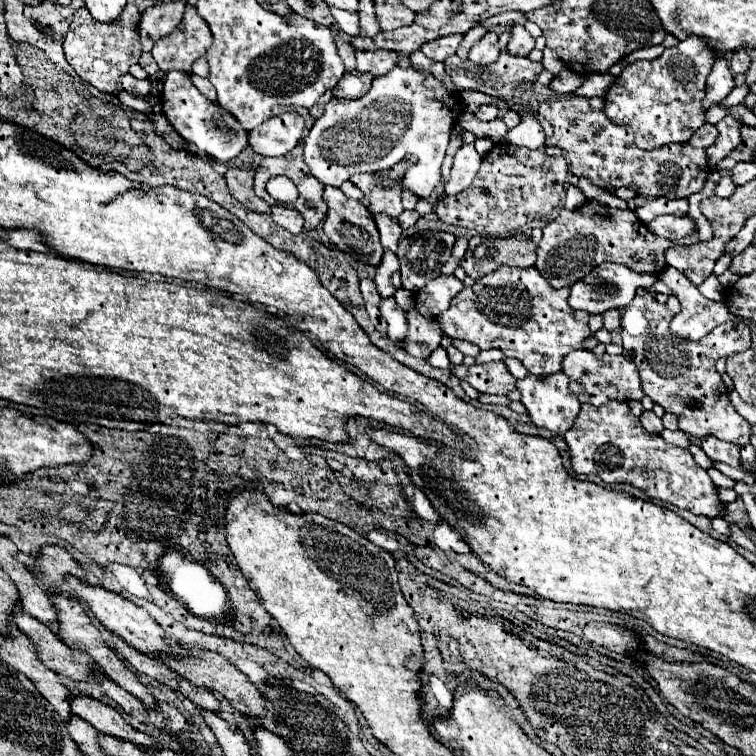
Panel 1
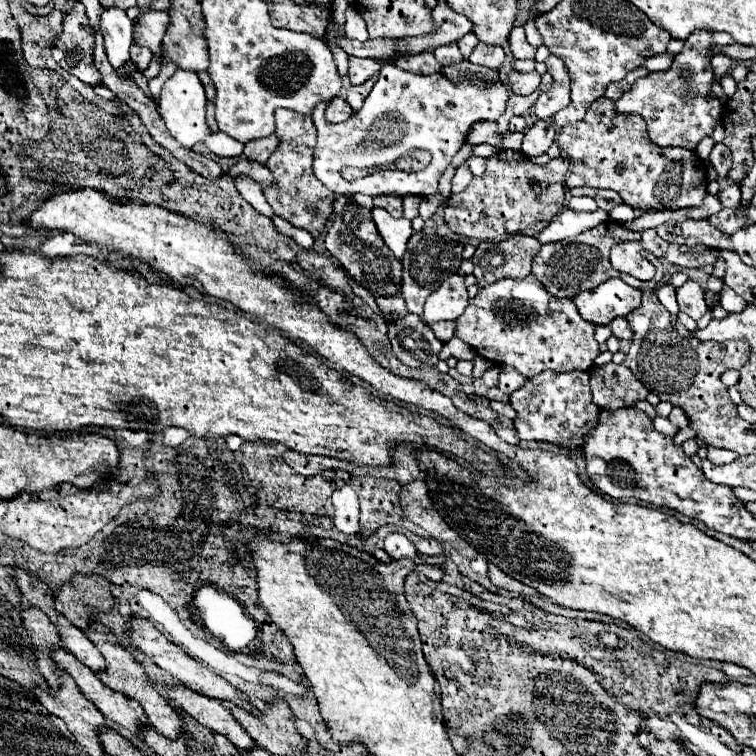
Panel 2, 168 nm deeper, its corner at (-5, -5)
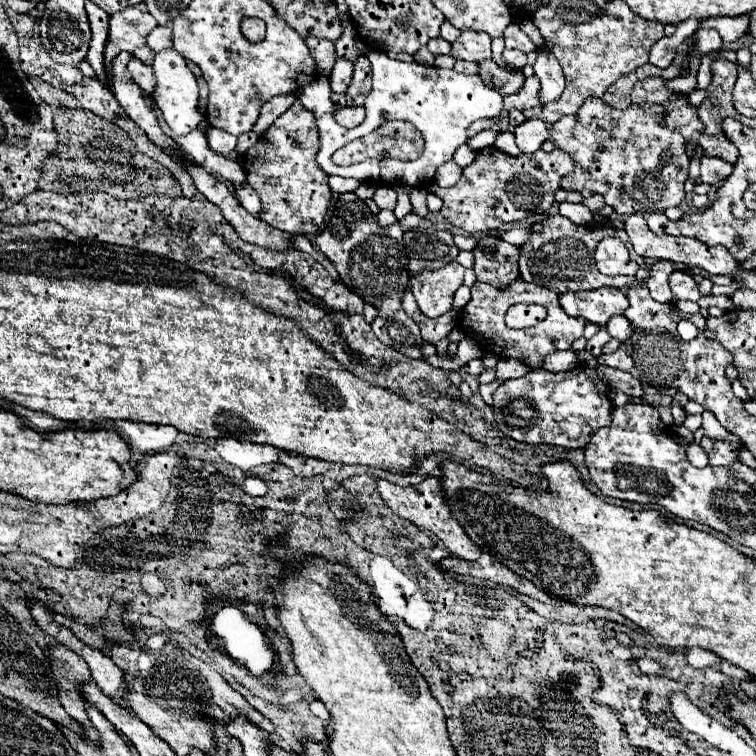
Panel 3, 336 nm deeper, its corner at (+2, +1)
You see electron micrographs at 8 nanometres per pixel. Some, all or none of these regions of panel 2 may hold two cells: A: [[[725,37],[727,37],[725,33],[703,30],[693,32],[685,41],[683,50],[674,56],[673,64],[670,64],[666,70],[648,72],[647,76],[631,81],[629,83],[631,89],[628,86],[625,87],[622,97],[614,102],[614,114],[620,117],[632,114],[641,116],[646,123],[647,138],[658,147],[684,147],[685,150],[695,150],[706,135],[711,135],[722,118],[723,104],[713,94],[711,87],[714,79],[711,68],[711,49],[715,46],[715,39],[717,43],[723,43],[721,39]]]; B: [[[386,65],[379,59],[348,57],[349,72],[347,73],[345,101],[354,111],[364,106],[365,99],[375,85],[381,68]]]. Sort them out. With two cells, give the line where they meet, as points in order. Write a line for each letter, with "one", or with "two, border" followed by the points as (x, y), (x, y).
A: one
B: two, border (377, 74), (375, 73), (360, 84), (348, 84)

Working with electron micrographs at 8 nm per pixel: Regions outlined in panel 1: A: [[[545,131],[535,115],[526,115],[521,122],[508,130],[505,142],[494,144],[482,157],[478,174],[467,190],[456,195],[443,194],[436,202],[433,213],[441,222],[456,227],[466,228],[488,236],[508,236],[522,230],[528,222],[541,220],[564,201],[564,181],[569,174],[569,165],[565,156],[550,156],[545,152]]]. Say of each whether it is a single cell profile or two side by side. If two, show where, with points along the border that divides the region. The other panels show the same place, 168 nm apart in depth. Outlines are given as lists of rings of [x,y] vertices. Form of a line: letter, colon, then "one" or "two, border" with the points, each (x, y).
A: two, border (505, 141), (530, 149), (544, 147)

